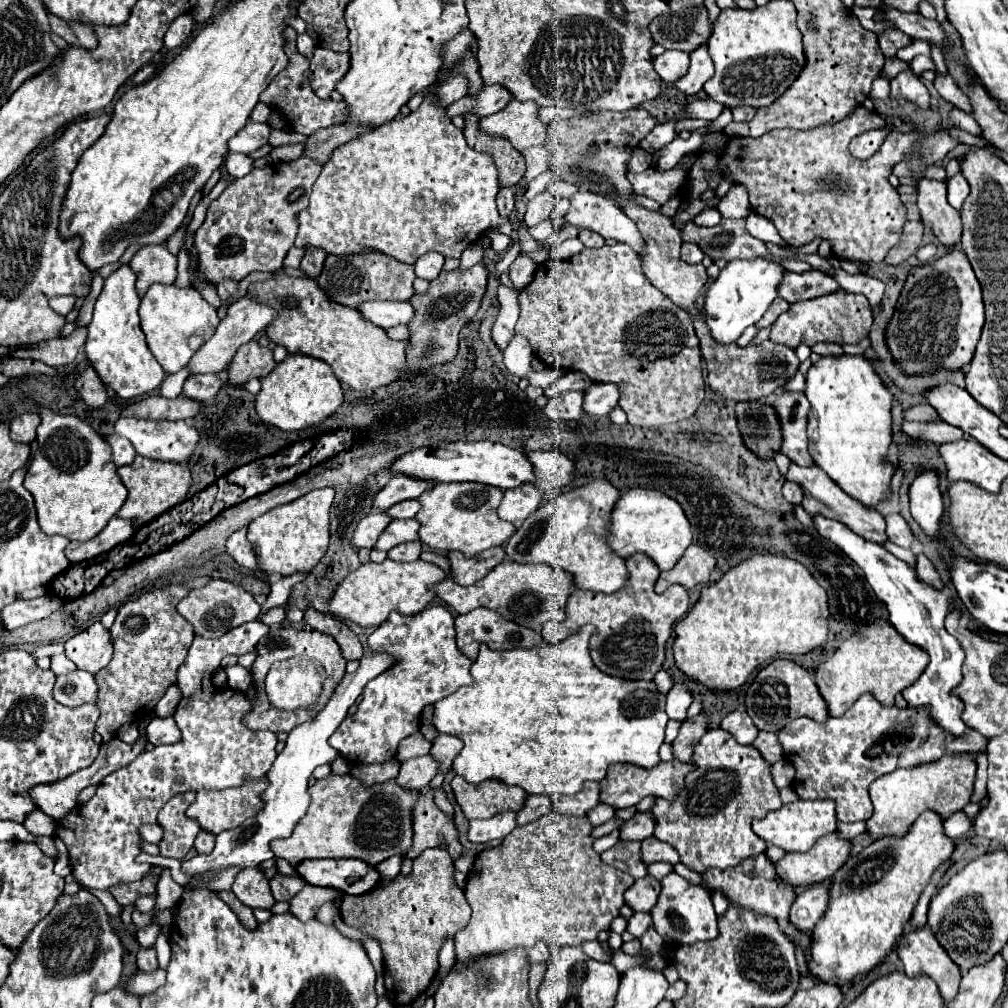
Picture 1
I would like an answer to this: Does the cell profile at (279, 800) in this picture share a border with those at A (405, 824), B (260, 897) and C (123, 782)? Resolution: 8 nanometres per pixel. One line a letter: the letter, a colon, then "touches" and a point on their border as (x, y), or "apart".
A: touches (294, 826)
B: touches (249, 866)
C: touches (272, 763)

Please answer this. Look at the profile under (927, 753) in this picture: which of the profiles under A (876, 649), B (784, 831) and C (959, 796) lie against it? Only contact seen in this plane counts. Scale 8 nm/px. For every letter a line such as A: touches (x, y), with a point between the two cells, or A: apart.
A: touches (858, 698)
B: touches (824, 798)
C: touches (908, 767)

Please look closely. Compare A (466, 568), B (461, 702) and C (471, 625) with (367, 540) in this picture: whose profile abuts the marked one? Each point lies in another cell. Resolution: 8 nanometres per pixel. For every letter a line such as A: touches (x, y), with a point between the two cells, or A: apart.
A: apart
B: apart
C: apart

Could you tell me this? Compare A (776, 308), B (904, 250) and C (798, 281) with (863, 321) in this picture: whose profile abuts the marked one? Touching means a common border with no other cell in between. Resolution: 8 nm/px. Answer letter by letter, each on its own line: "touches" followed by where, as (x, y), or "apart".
A: touches (780, 314)
B: apart
C: touches (814, 297)

